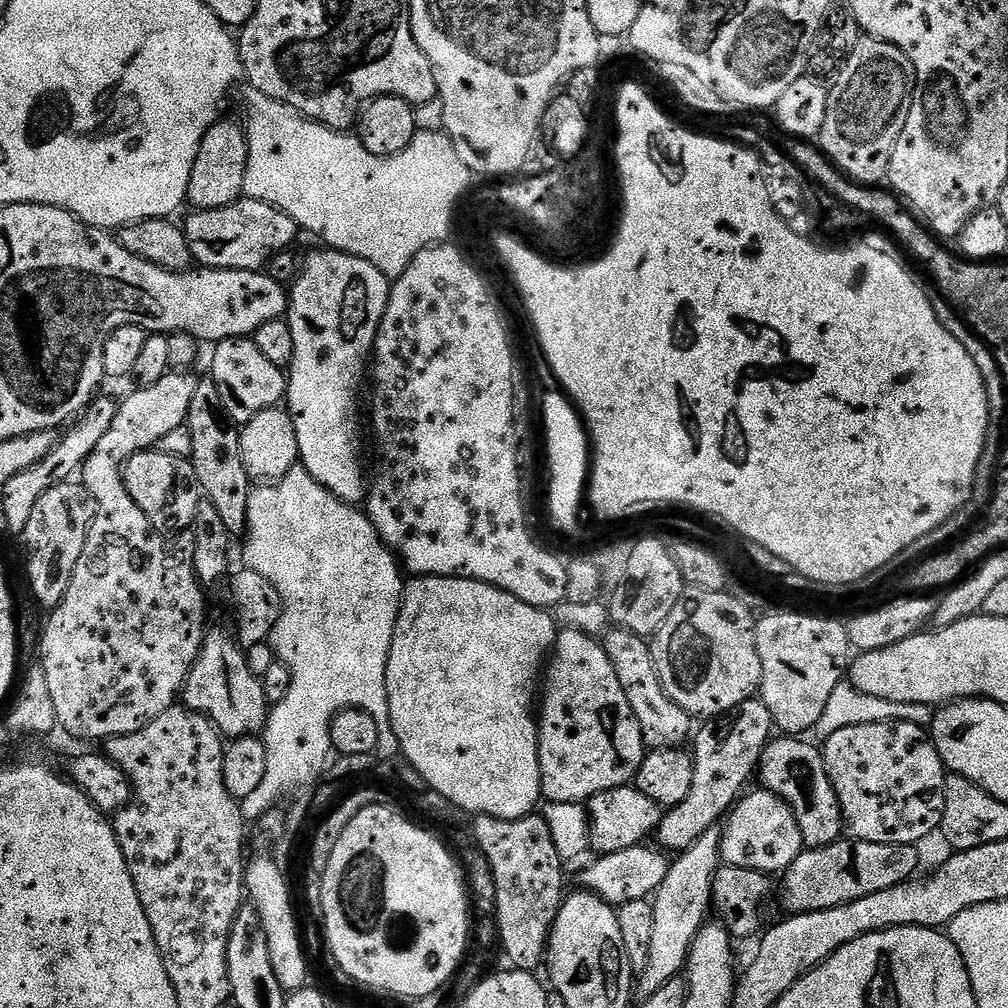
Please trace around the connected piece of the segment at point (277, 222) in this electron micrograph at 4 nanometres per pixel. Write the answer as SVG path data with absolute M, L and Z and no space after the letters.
M241 198L235 204L206 210L193 211L188 221L183 221L184 237L192 251L193 261L206 268L229 268L239 272L258 272L268 259L279 252L289 251L296 240L298 229L282 210L266 202Z

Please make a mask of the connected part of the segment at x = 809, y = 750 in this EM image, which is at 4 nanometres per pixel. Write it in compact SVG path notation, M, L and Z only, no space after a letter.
M781 735L769 740L764 748L758 767L758 780L765 789L787 802L790 810L794 810L794 818L798 818L798 826L804 835L805 849L830 846L841 839L845 831L844 818L840 815L838 794L834 794L834 786L830 782L830 774L826 774L824 753L819 747L807 744L807 739Z

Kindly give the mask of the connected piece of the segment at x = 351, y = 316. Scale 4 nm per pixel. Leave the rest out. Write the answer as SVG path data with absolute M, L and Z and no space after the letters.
M320 250L324 252L312 252L308 257L303 257L300 271L295 280L290 285L288 293L288 310L286 319L290 326L290 334L294 334L294 358L287 369L288 391L286 393L286 410L292 416L294 422L294 434L298 434L298 450L300 451L299 463L309 474L317 480L330 494L334 494L340 500L356 506L365 499L366 496L366 464L360 461L360 432L356 429L356 399L360 396L360 383L365 383L366 373L370 368L370 357L373 355L376 346L376 335L378 326L382 322L382 314L388 305L388 293L390 291L390 281L370 262L366 262L357 256L351 256L345 252L335 250Z

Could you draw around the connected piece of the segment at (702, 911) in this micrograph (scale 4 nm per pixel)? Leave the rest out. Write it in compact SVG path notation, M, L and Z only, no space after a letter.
M712 827L702 834L702 838L698 838L698 842L694 842L694 846L679 853L669 863L662 886L658 886L651 897L654 931L650 933L650 954L646 958L646 966L642 966L634 980L637 1001L650 998L650 994L656 994L662 986L666 986L666 982L677 979L685 971L694 938L710 916L712 882L716 871L722 867L720 833L719 827Z

